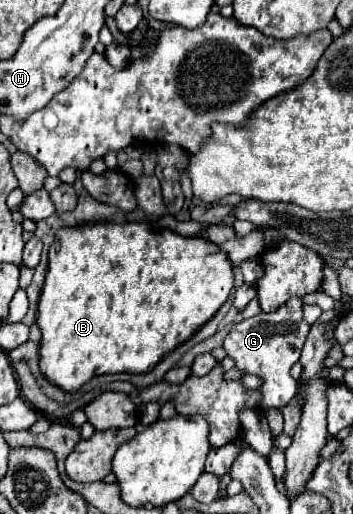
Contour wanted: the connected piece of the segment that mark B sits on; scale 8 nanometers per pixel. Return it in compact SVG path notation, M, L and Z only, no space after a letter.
M96 222L96 224L80 224L72 228L60 228L56 232L56 238L50 246L50 264L48 264L48 274L46 282L42 288L42 296L38 302L38 326L42 330L42 342L40 342L40 370L42 374L54 382L56 386L72 392L78 390L82 384L86 384L94 374L116 374L116 372L128 372L128 374L142 374L152 370L164 354L172 352L176 346L186 342L200 326L204 326L216 312L218 308L226 302L230 296L230 290L234 286L234 266L228 260L228 254L222 252L214 242L202 238L202 236L178 236L172 230L162 230L156 232L152 230L146 222Z

